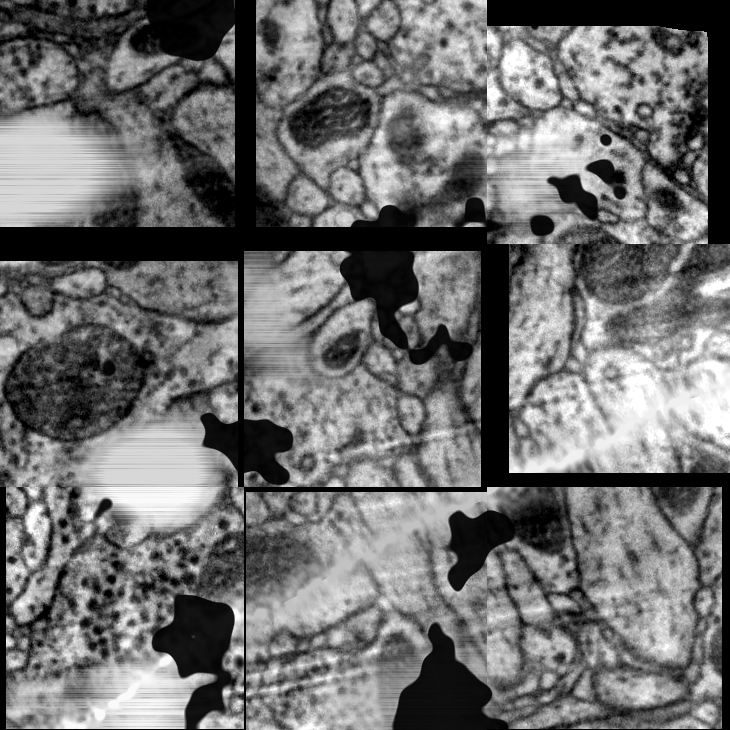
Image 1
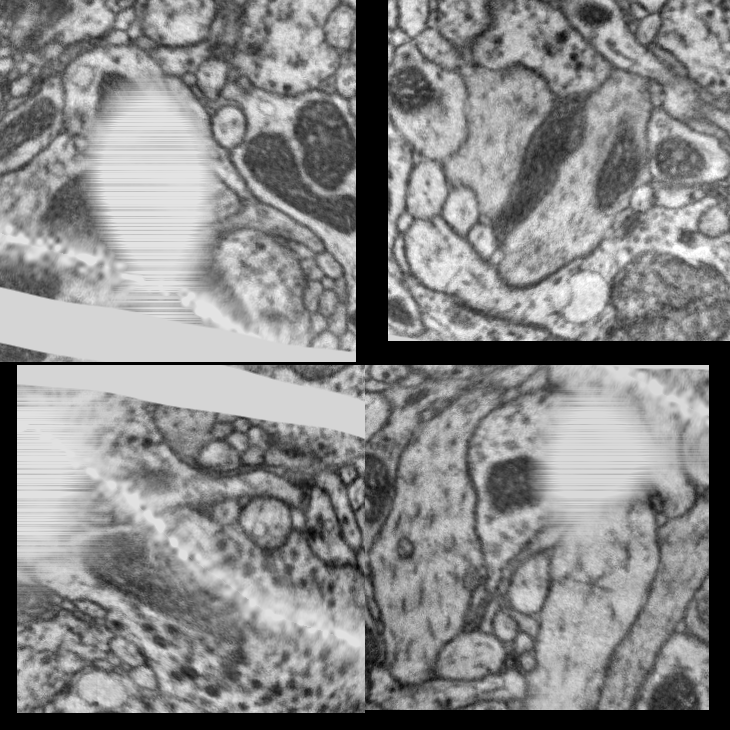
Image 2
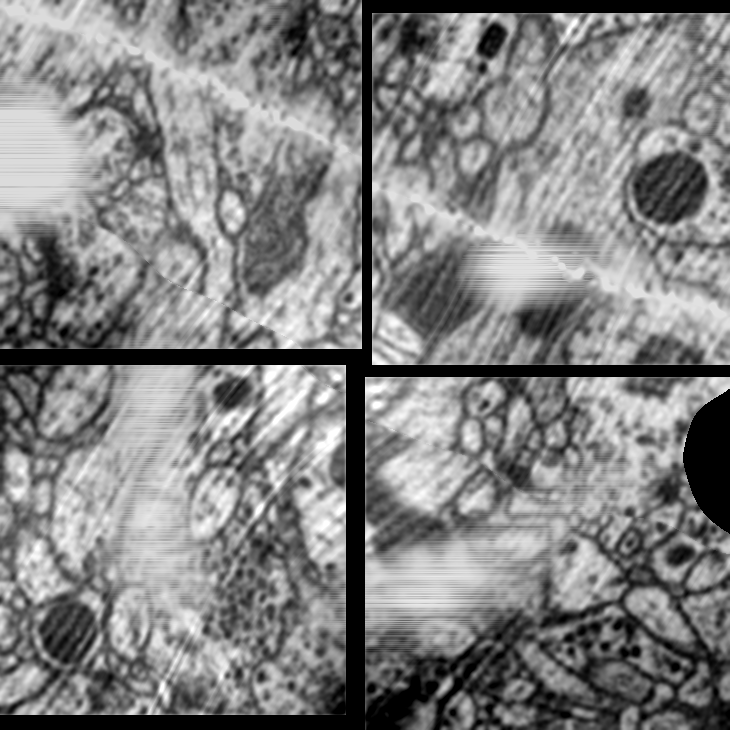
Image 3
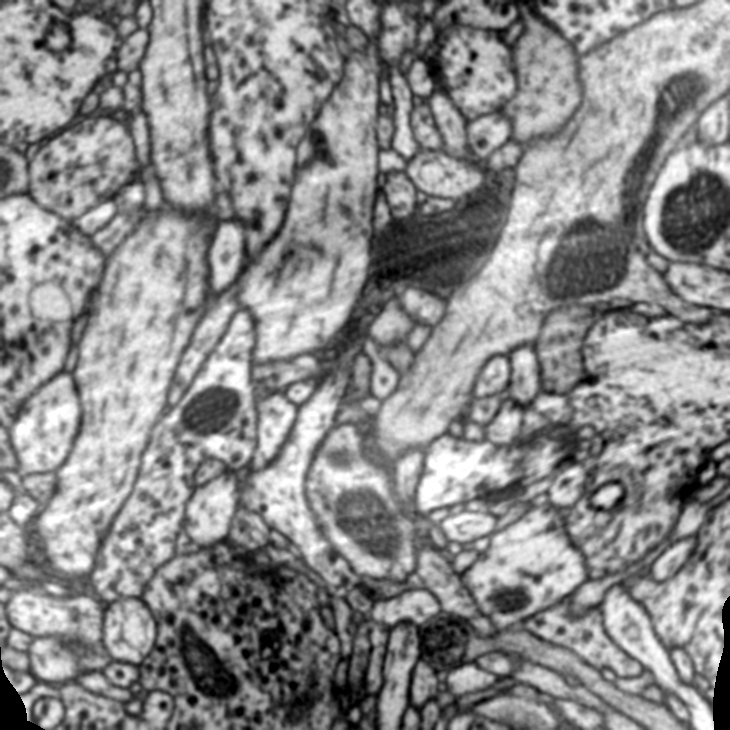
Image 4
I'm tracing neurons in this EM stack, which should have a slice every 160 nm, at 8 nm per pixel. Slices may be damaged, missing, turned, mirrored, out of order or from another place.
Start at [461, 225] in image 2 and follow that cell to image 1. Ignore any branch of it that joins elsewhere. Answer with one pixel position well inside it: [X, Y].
[302, 197]

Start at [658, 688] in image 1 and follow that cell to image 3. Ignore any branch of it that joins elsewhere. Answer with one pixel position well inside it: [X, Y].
[5, 692]

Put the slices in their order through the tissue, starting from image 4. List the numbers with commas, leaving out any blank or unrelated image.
4, 3, 1, 2

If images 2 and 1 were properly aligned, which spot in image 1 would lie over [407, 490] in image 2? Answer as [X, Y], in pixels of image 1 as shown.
[632, 508]

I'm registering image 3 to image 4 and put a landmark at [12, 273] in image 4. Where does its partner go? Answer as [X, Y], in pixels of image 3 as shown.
[83, 260]

